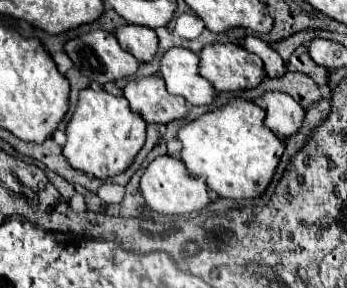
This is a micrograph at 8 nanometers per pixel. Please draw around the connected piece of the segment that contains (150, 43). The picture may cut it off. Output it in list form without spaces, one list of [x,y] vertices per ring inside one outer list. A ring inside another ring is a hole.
[[[125,24],[115,28],[115,38],[119,40],[121,48],[133,54],[139,62],[149,62],[157,50],[157,36],[147,26]]]

